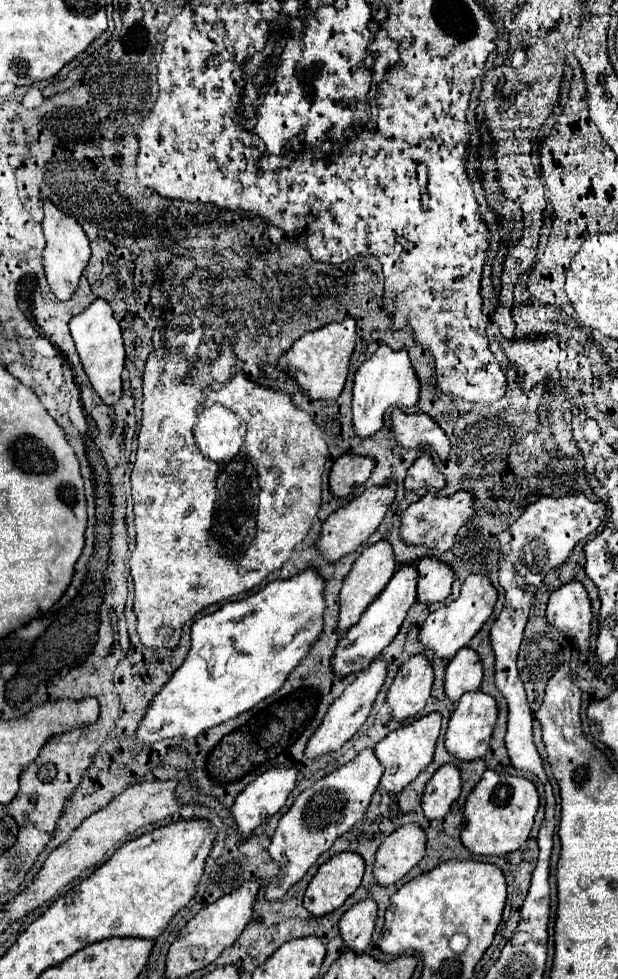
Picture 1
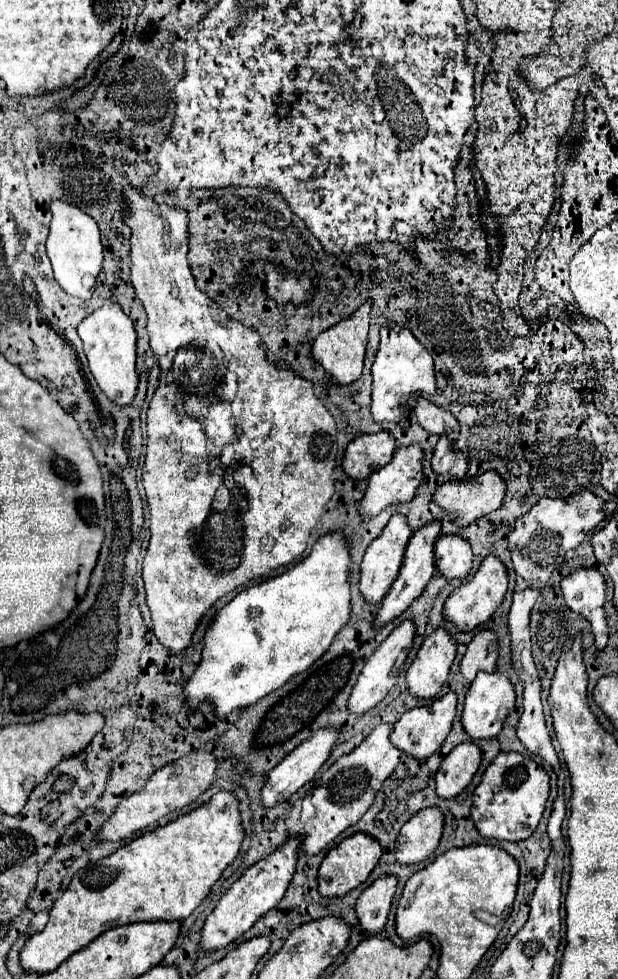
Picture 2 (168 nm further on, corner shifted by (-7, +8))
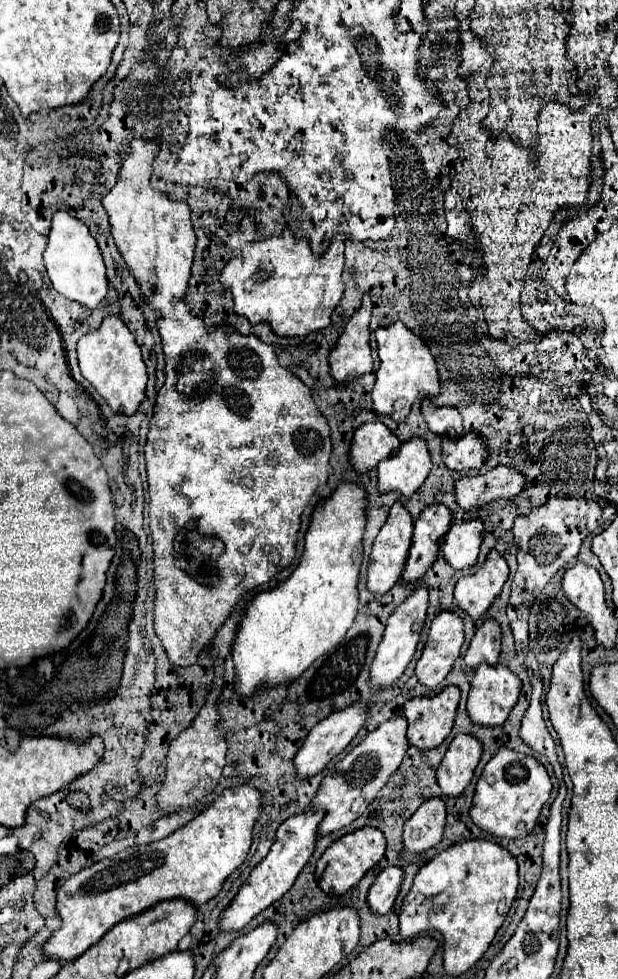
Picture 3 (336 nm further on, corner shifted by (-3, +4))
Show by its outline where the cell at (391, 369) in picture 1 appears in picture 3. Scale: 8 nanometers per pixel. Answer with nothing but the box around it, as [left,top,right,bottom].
[372,322,438,422]

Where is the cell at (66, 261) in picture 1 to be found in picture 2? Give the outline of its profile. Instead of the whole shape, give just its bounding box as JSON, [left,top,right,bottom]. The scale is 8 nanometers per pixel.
[48,200,102,300]

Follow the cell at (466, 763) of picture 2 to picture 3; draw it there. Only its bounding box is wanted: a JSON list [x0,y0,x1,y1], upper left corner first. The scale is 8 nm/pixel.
[436,734,482,796]

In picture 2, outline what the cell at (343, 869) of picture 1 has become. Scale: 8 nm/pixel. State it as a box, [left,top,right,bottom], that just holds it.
[318,832,382,896]

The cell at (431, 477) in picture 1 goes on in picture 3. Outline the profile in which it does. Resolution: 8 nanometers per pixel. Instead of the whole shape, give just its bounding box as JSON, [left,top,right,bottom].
[442,432,486,472]

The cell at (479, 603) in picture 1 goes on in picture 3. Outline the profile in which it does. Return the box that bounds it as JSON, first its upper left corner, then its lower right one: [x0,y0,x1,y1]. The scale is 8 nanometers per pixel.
[454,550,508,622]

